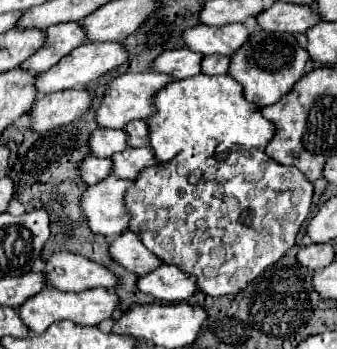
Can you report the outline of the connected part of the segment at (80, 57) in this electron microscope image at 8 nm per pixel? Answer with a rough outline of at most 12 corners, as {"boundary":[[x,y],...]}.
{"boundary":[[82,43],[34,81],[38,93],[84,87],[128,59],[122,43]]}

